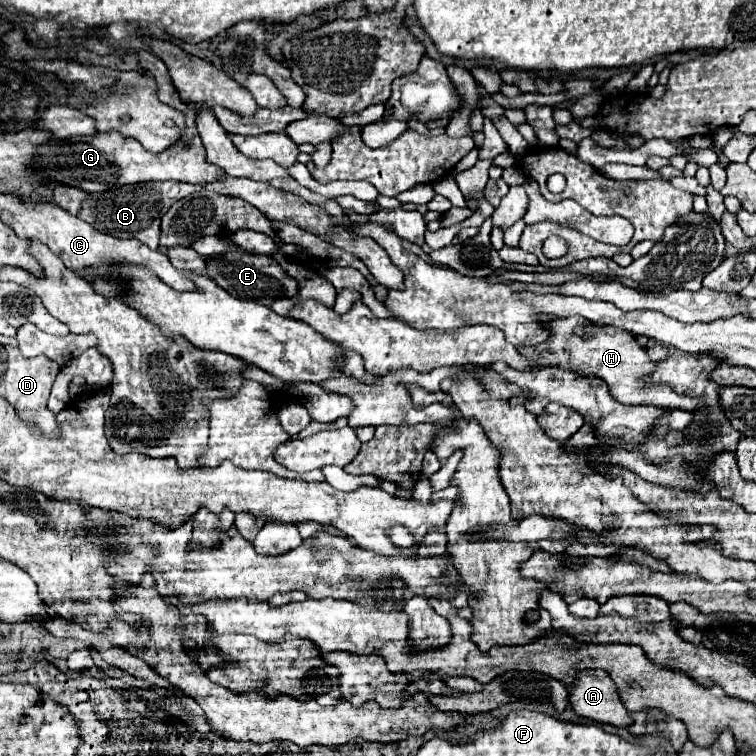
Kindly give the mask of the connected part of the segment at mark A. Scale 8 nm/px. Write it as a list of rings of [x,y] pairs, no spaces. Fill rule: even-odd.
[[[601,669],[581,671],[577,675],[569,693],[569,703],[579,717],[597,723],[609,723],[617,727],[627,727],[633,723],[619,699],[613,679],[609,679],[609,673]]]

